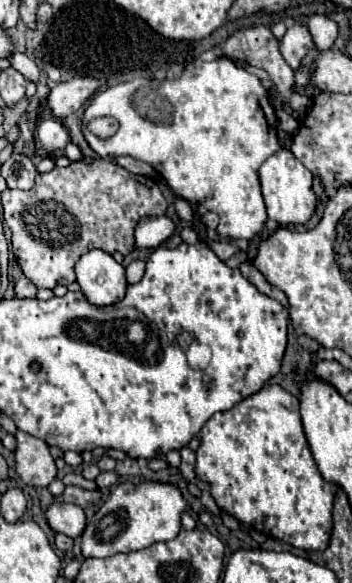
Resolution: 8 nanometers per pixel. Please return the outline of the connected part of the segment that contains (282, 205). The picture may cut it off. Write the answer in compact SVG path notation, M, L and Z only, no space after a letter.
M280 149L274 155L270 155L258 169L258 177L270 219L278 223L306 223L312 217L316 209L312 173L288 149Z

